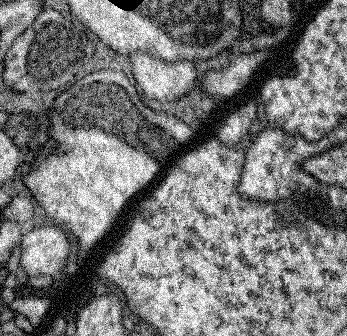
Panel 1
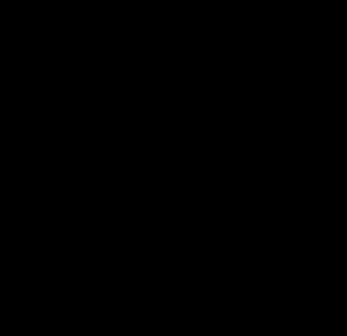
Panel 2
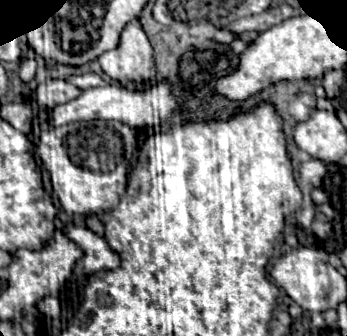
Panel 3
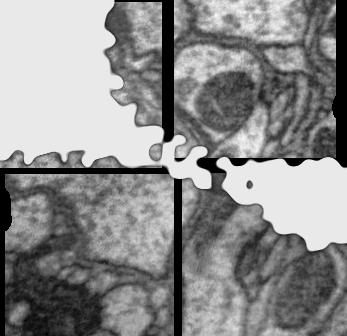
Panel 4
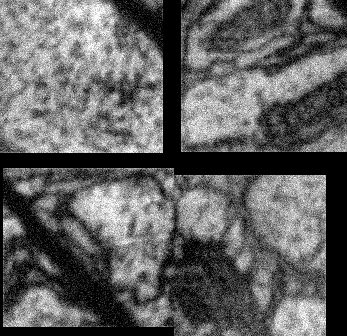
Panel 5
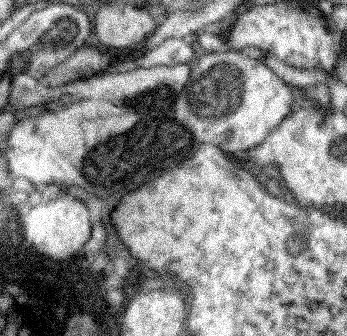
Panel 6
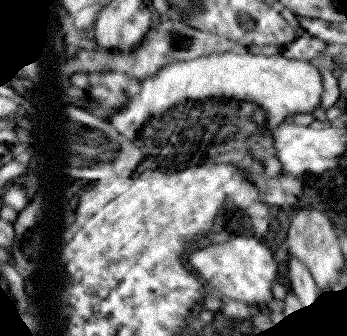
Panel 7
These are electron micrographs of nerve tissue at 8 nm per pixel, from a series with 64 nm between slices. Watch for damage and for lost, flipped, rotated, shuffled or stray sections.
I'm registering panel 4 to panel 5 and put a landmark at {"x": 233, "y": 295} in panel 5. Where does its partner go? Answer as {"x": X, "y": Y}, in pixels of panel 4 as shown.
{"x": 48, "y": 292}

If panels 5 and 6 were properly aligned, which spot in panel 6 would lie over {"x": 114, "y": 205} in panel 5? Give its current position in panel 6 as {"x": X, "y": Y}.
{"x": 283, "y": 29}

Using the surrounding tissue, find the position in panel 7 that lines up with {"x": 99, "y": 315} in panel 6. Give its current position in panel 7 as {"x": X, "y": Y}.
{"x": 287, "y": 232}

